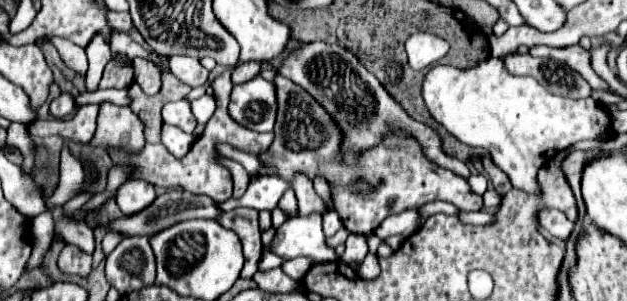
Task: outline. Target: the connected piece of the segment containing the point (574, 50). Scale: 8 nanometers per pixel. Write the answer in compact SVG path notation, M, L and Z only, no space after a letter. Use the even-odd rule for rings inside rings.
M579 44L577 46L569 46L569 48L549 48L549 46L533 46L531 48L531 56L545 56L545 58L553 58L557 62L567 64L571 70L575 70L577 74L581 74L591 88L597 90L609 90L607 82L603 78L599 78L595 74L595 70L591 68L591 60L589 60L589 52L583 50Z

